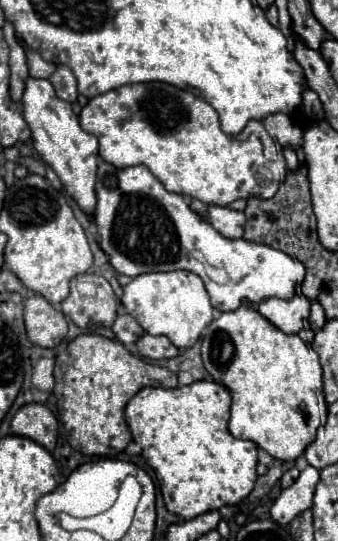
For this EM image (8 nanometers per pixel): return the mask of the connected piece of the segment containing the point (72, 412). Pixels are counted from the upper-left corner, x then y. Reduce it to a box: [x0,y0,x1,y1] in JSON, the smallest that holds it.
[54,335,176,457]

